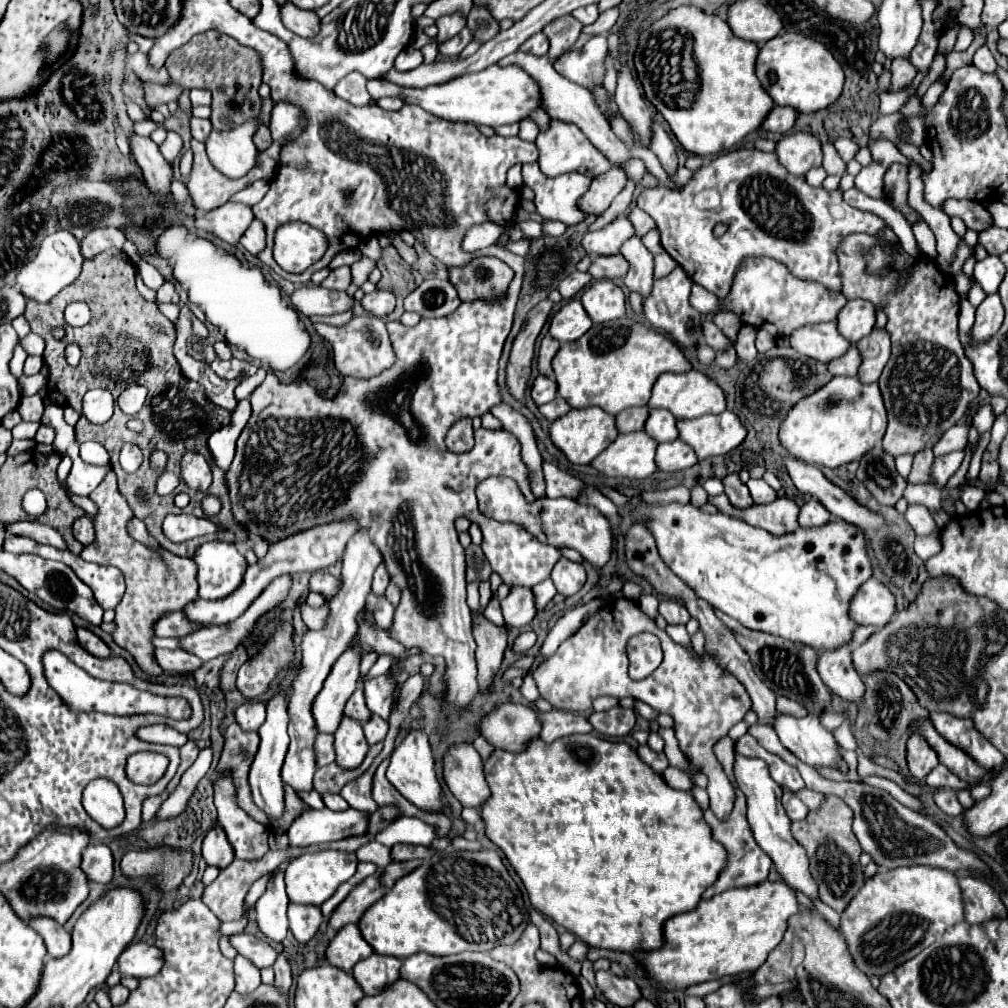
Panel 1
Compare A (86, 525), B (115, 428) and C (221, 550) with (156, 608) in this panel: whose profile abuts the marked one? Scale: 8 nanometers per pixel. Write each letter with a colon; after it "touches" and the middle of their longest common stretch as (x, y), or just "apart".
A: touches (94, 533)
B: touches (120, 489)
C: touches (196, 577)

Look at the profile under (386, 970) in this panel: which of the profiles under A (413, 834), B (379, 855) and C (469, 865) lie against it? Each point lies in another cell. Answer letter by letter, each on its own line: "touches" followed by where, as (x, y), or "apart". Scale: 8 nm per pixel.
A: apart
B: apart
C: touches (387, 955)

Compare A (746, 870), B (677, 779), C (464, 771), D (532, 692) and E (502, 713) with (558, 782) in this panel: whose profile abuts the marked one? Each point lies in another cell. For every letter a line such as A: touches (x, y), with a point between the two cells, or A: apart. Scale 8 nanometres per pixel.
A: touches (723, 847)
B: touches (671, 786)
C: touches (487, 785)
D: apart
E: touches (516, 752)

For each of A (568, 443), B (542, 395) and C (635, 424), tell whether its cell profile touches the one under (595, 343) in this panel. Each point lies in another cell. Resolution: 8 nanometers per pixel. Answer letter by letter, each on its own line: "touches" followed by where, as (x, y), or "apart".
A: touches (597, 407)
B: touches (556, 386)
C: touches (630, 407)

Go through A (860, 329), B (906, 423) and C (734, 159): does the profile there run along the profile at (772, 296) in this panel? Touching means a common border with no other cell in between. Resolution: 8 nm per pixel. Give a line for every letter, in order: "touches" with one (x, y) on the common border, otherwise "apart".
A: touches (840, 309)
B: touches (843, 294)
C: touches (787, 269)

